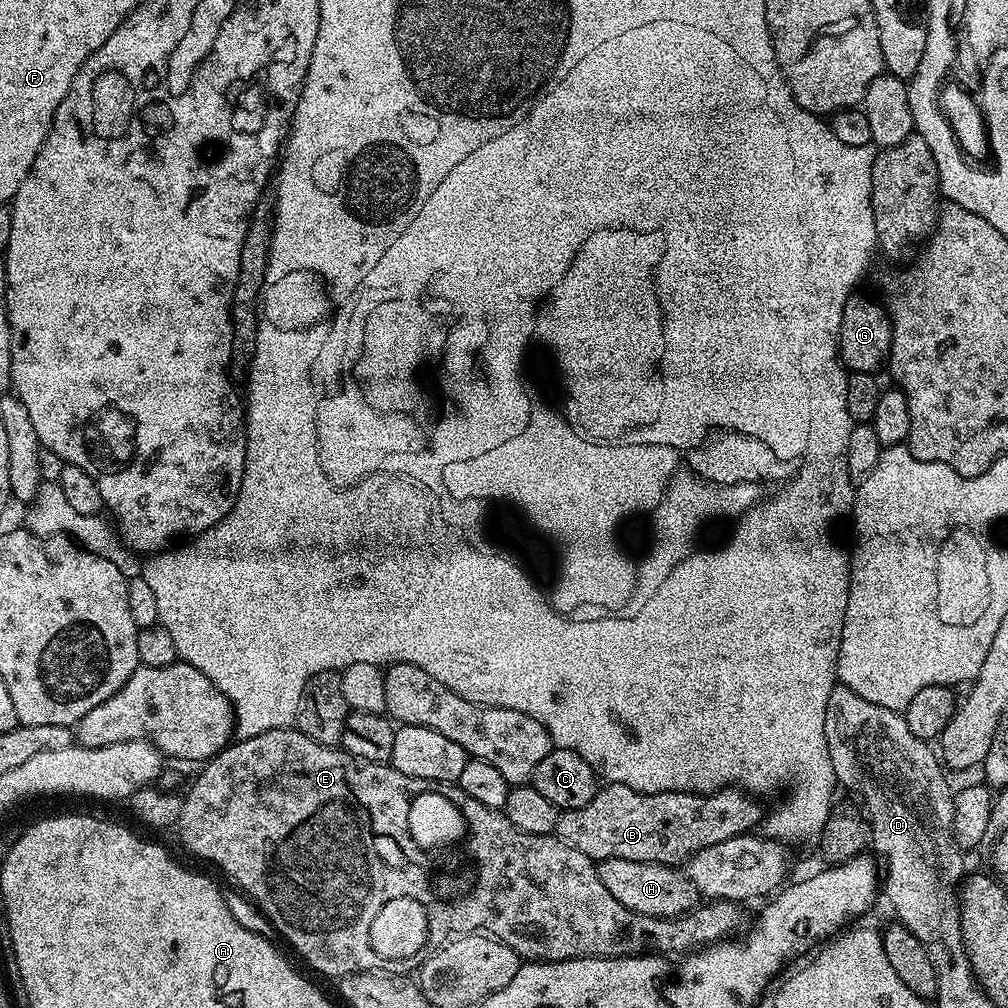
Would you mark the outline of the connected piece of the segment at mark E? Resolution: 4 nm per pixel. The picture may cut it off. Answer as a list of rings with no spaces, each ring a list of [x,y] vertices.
[[[293,726],[291,728],[279,728],[278,730],[266,730],[266,734],[254,734],[254,738],[246,738],[245,740],[237,739],[235,742],[229,743],[228,747],[223,748],[217,756],[212,757],[203,765],[204,768],[196,776],[196,781],[192,784],[192,789],[189,792],[183,793],[184,801],[182,802],[182,814],[180,815],[180,823],[178,825],[178,833],[180,832],[180,840],[197,856],[200,860],[209,860],[212,864],[217,864],[250,899],[256,900],[258,907],[264,911],[264,916],[285,936],[286,939],[292,943],[292,948],[313,968],[316,972],[321,972],[324,976],[333,976],[339,978],[341,976],[349,976],[355,972],[375,972],[381,967],[382,961],[378,954],[372,952],[370,944],[370,924],[374,921],[374,916],[378,914],[378,910],[382,909],[384,900],[388,900],[388,896],[400,896],[400,892],[408,892],[408,896],[420,896],[420,900],[424,900],[424,904],[428,904],[428,916],[432,916],[432,923],[430,924],[429,936],[436,932],[436,936],[440,936],[440,884],[428,884],[428,880],[424,880],[424,868],[428,868],[428,872],[440,872],[440,868],[460,868],[460,928],[456,928],[456,924],[452,924],[452,938],[462,936],[465,934],[491,934],[495,939],[501,940],[506,946],[510,946],[514,951],[519,954],[525,961],[528,962],[543,962],[546,960],[573,960],[579,956],[642,956],[645,954],[669,954],[668,952],[680,952],[679,954],[688,954],[693,950],[699,950],[707,945],[715,944],[718,940],[727,940],[735,937],[737,933],[745,927],[744,912],[739,903],[735,900],[713,900],[705,903],[703,906],[697,906],[688,912],[685,916],[679,917],[675,920],[655,920],[653,916],[643,916],[634,910],[630,910],[626,906],[622,906],[622,902],[618,902],[614,898],[614,894],[610,894],[610,890],[606,890],[606,886],[602,886],[602,878],[598,878],[596,873],[596,864],[586,854],[582,854],[582,850],[574,850],[574,846],[566,846],[566,842],[562,842],[554,834],[550,836],[539,836],[538,834],[526,834],[522,830],[518,830],[518,826],[514,826],[514,822],[510,822],[510,818],[504,816],[503,811],[499,808],[491,808],[490,806],[482,806],[482,802],[477,802],[475,798],[470,798],[470,794],[466,794],[459,786],[452,786],[447,789],[446,795],[460,808],[460,812],[464,815],[464,820],[467,824],[467,833],[464,836],[462,843],[459,846],[453,847],[451,850],[445,851],[445,856],[432,856],[436,854],[429,854],[425,849],[416,844],[414,838],[411,837],[410,830],[407,826],[407,815],[410,812],[410,806],[413,796],[421,791],[421,781],[410,778],[406,774],[402,774],[398,769],[389,766],[388,764],[375,764],[369,760],[357,760],[349,752],[341,750],[339,747],[330,744],[319,744],[300,731],[299,728]]]

